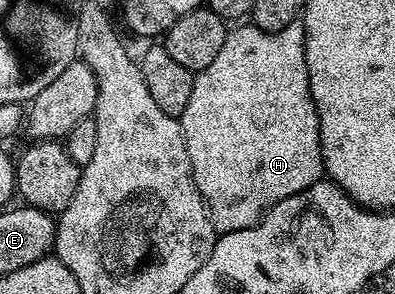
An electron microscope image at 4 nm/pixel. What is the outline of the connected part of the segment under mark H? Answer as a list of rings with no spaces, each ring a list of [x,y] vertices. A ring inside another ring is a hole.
[[[297,20],[288,23],[288,27],[284,27],[280,31],[269,33],[263,29],[257,29],[253,23],[242,24],[234,27],[239,27],[239,29],[231,28],[227,32],[224,47],[220,47],[216,59],[212,59],[212,63],[208,63],[208,67],[204,67],[195,76],[192,96],[188,99],[188,107],[184,107],[180,118],[184,143],[188,147],[188,159],[192,163],[194,182],[200,191],[200,195],[206,201],[206,209],[209,211],[215,230],[219,234],[240,231],[258,224],[273,205],[296,195],[300,191],[304,191],[308,187],[312,187],[318,181],[323,180],[324,177],[322,144],[320,143],[320,119],[316,111],[316,103],[312,99],[308,63],[306,62],[306,48],[304,47],[305,27],[302,26],[301,20]]]

